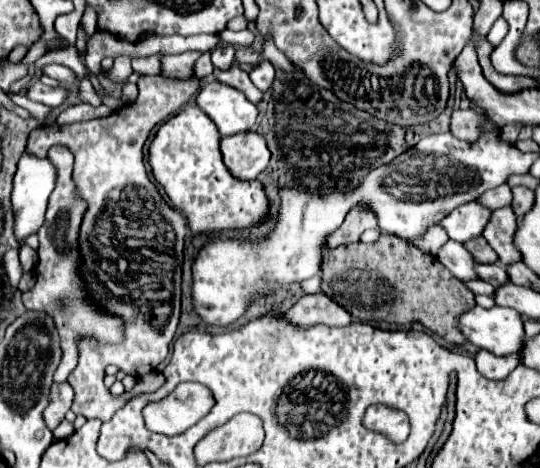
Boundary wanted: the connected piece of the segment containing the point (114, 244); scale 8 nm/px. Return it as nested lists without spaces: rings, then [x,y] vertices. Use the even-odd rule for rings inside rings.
[[[143,76],[139,82],[139,96],[133,104],[127,104],[119,110],[115,110],[107,118],[97,118],[89,122],[75,122],[75,124],[49,124],[35,128],[29,134],[27,140],[27,152],[33,156],[45,158],[47,150],[55,144],[67,146],[75,156],[75,170],[73,170],[73,182],[75,192],[81,200],[87,202],[87,210],[83,216],[83,222],[79,226],[79,276],[85,278],[85,290],[91,294],[93,306],[97,306],[101,312],[119,316],[125,324],[125,336],[117,344],[79,344],[79,364],[69,374],[69,384],[75,390],[75,400],[71,410],[75,414],[83,414],[85,418],[99,418],[101,422],[107,422],[113,418],[113,414],[126,404],[132,396],[144,393],[152,393],[158,390],[165,382],[161,372],[152,371],[165,360],[169,342],[175,334],[177,322],[179,322],[179,306],[181,306],[181,264],[183,264],[183,238],[185,238],[185,218],[181,212],[173,210],[157,186],[147,178],[145,166],[143,166],[143,144],[149,138],[153,126],[163,122],[165,118],[177,114],[183,104],[191,100],[191,96],[199,88],[199,80],[193,76],[185,82],[173,82],[161,76]],[[109,364],[119,366],[125,374],[142,376],[137,380],[133,390],[119,397],[113,396],[103,386],[105,368]]]

